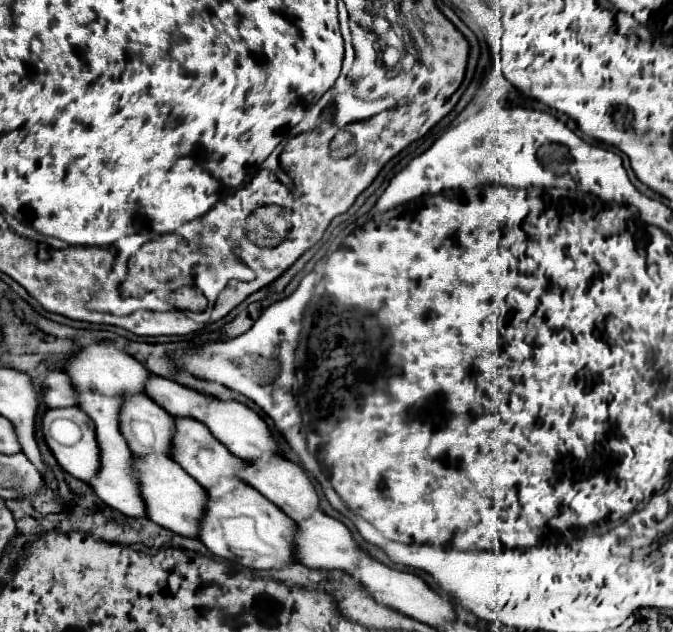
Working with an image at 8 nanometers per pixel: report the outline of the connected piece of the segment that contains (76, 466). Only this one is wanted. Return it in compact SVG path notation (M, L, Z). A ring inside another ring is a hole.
M80 407L68 409L48 409L42 419L42 429L46 435L46 443L52 449L56 461L76 479L90 483L100 469L100 447L96 441L96 429L92 419ZM54 419L72 419L82 429L82 439L76 445L60 445L48 435L50 421Z

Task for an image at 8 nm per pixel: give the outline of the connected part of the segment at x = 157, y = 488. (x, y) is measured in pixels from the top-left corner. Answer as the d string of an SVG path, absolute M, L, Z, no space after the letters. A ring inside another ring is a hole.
M136 457L136 471L136 479L146 499L146 515L164 529L196 539L200 533L200 521L208 505L208 495L204 487L194 477L190 477L174 459L168 457Z

